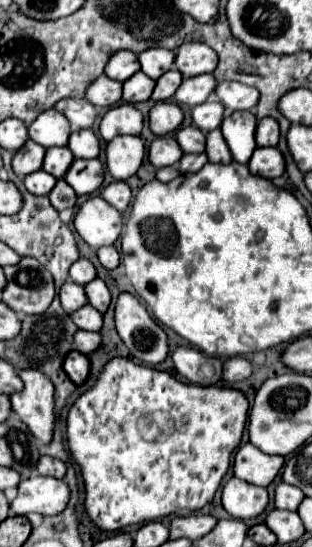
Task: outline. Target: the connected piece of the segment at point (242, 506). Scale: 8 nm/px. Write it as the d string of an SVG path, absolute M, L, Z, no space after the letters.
M232 477L222 489L222 505L236 519L252 519L266 509L268 491Z

